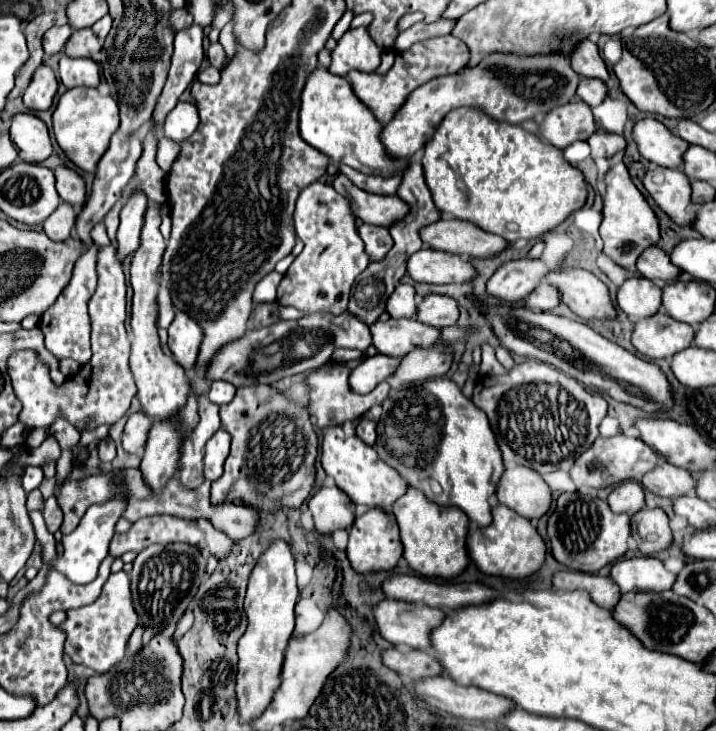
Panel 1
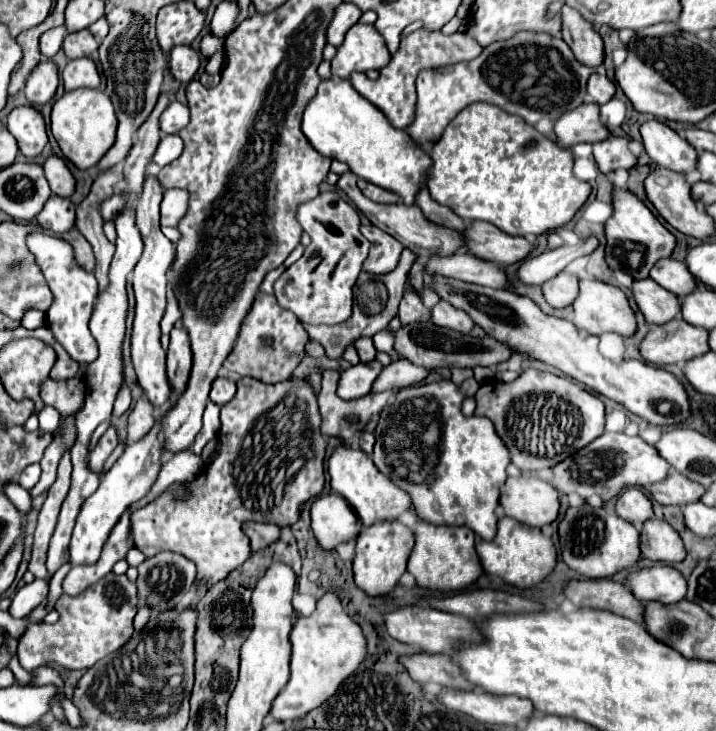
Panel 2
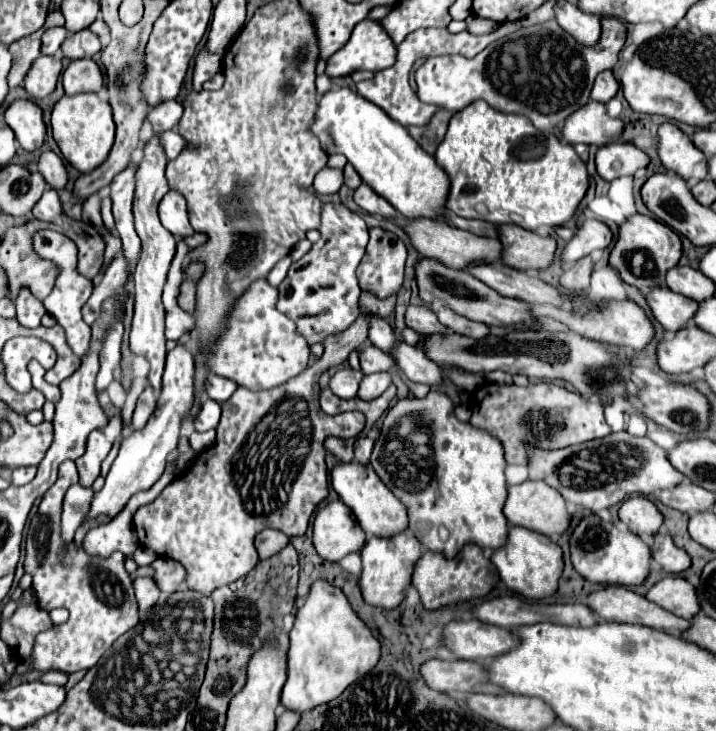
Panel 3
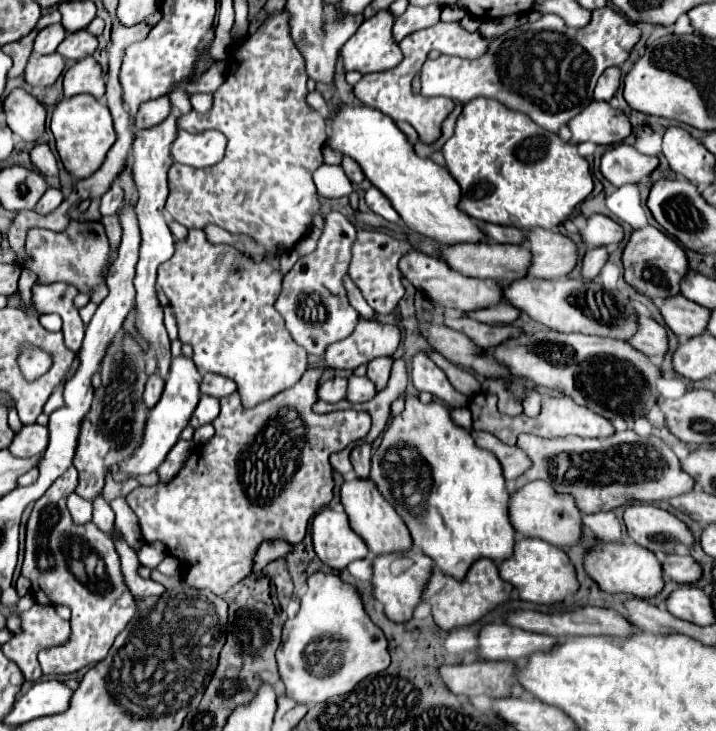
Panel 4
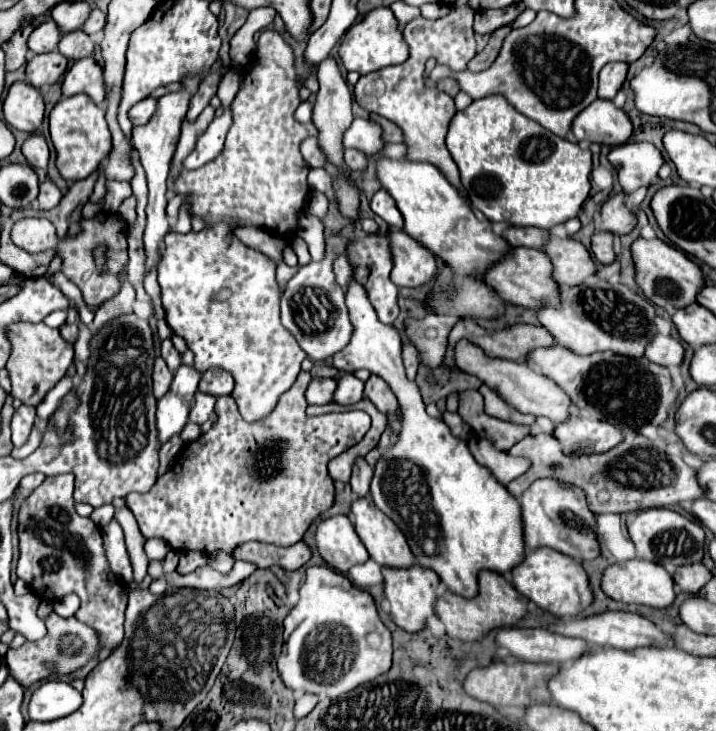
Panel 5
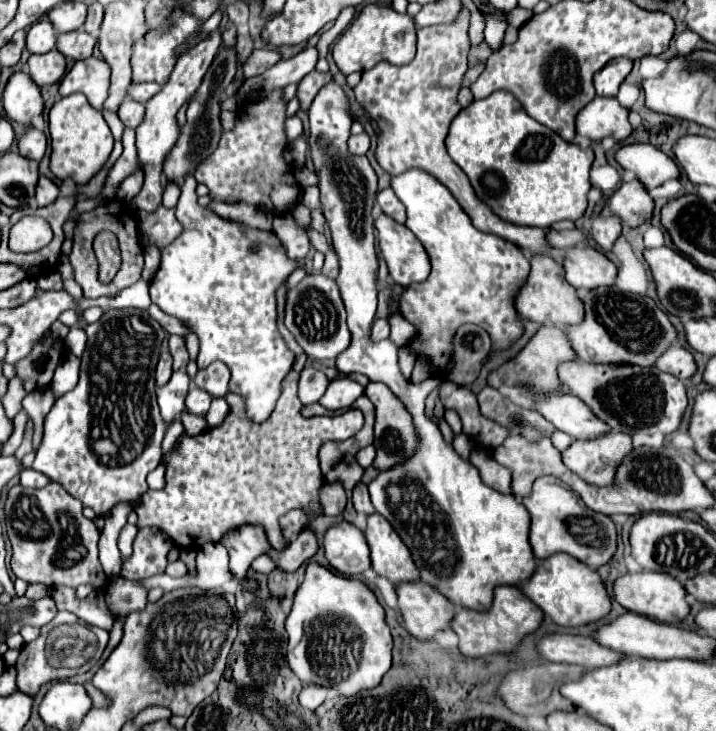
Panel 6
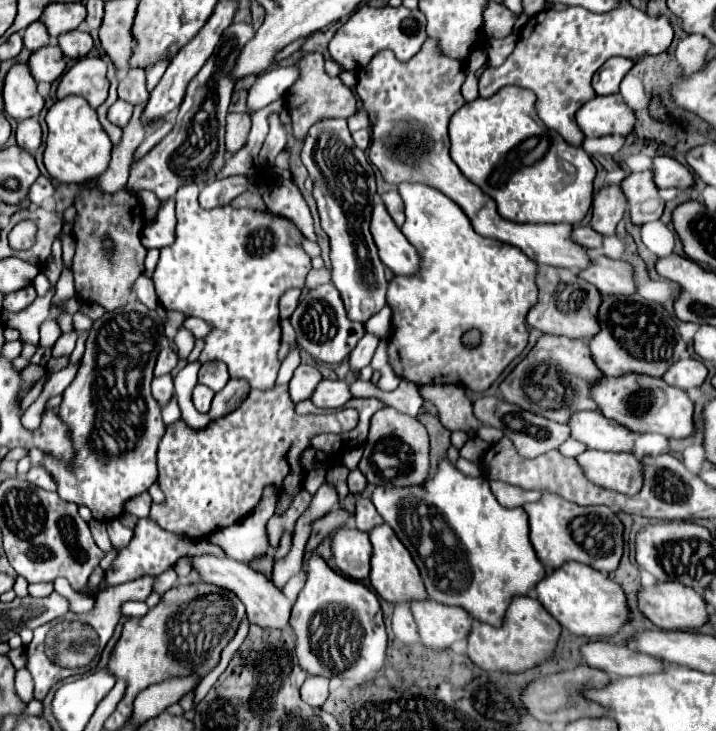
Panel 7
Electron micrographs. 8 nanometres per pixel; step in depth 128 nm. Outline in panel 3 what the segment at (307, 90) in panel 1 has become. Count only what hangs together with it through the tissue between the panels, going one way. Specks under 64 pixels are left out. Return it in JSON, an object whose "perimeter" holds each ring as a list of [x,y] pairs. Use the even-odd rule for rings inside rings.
{"perimeter":[[[334,88],[320,96],[318,110],[310,126],[312,134],[320,140],[326,154],[344,154],[348,162],[354,166],[354,170],[360,174],[362,182],[366,182],[372,190],[376,190],[380,196],[384,196],[402,216],[406,218],[442,218],[444,212],[444,200],[448,196],[448,176],[446,172],[436,164],[434,156],[424,152],[420,144],[408,134],[408,130],[400,124],[396,124],[382,108],[372,104],[370,100],[362,98],[360,94],[352,92],[350,88]]]}

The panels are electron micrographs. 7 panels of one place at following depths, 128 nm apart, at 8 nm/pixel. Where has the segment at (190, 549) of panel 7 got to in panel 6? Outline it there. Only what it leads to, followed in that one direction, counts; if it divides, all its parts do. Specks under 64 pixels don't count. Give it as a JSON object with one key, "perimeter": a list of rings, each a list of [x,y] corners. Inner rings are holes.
{"perimeter":[[[140,528],[134,540],[134,554],[122,564],[122,576],[128,580],[144,580],[164,574],[170,548],[174,548],[172,540],[168,540],[156,528]]]}

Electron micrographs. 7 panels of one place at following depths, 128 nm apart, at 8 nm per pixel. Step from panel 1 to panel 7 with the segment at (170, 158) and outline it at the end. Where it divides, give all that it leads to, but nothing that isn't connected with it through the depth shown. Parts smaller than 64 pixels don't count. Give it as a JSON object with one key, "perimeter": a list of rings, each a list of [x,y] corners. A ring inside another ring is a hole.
{"perimeter":[[[184,184],[176,192],[176,240],[160,250],[158,266],[152,274],[158,302],[166,310],[182,312],[184,316],[196,316],[206,320],[212,330],[204,338],[204,350],[200,364],[208,360],[220,360],[228,366],[232,378],[242,378],[256,390],[272,390],[280,370],[280,320],[278,298],[288,288],[302,288],[306,274],[310,272],[310,258],[302,250],[300,230],[286,218],[278,218],[270,212],[254,212],[248,208],[236,210],[222,206],[204,210],[198,204],[198,186]]]}

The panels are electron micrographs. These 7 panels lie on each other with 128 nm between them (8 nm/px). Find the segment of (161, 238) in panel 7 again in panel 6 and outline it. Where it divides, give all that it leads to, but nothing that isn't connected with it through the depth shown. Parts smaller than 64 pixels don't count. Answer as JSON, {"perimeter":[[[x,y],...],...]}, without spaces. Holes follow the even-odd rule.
{"perimeter":[[[166,182],[166,186],[164,186],[164,206],[166,208],[176,206],[178,198],[180,198],[180,184],[178,182]]]}

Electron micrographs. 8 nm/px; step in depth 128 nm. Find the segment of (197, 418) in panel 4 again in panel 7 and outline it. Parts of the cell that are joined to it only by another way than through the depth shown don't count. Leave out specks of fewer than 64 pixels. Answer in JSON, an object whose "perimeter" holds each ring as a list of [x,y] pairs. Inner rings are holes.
{"perimeter":[[[196,384],[194,394],[192,394],[192,400],[194,400],[196,410],[200,410],[200,412],[208,412],[208,410],[210,410],[210,402],[212,402],[212,398],[214,398],[214,392],[212,392],[208,386]]]}

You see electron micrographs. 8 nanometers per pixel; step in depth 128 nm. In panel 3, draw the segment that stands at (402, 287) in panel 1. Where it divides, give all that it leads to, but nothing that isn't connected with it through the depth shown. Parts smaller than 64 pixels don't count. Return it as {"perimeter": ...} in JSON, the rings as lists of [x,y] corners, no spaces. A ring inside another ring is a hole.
{"perimeter":[[[410,304],[406,308],[406,326],[416,332],[448,332],[426,304]]]}

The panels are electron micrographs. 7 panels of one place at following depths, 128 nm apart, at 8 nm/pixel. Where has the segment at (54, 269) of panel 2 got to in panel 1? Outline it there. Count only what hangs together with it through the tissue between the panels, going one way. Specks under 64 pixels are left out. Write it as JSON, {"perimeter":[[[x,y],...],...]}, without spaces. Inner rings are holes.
{"perimeter":[[[96,224],[92,230],[92,246],[78,258],[74,266],[74,274],[70,284],[64,288],[64,292],[58,296],[58,300],[40,316],[38,328],[44,334],[44,344],[46,348],[58,358],[72,358],[80,364],[86,364],[92,356],[90,352],[90,320],[88,320],[88,300],[96,290],[96,260],[98,260],[98,250],[102,246],[108,246],[110,240],[106,236],[104,224]]]}

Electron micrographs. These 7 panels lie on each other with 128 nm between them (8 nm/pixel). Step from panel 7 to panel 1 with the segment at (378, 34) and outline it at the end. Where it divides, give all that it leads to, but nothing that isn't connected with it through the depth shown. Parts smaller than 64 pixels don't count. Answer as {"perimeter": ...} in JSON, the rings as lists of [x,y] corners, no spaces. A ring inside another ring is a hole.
{"perimeter":[[[366,28],[348,30],[332,50],[332,64],[328,70],[338,76],[346,76],[350,70],[374,72],[380,64],[380,54],[382,50],[374,44]]]}

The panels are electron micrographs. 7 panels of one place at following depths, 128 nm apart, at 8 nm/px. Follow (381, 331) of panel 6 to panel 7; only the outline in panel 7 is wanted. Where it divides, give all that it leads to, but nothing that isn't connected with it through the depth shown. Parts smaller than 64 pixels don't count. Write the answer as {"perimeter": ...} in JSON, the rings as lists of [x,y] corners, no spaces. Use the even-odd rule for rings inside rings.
{"perimeter":[[[366,332],[364,338],[360,338],[360,342],[356,344],[356,348],[350,354],[350,366],[352,366],[352,370],[358,372],[358,370],[362,370],[364,366],[370,364],[378,342],[380,342],[380,338],[376,334],[370,334],[370,332]]]}

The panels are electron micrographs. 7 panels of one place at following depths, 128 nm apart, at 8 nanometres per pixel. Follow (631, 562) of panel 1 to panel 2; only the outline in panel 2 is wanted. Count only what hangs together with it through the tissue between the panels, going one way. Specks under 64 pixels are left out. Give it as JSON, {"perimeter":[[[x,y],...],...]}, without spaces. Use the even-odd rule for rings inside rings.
{"perimeter":[[[662,564],[628,572],[626,584],[630,586],[632,594],[642,602],[660,600],[664,604],[672,604],[676,600],[682,600],[686,594],[684,576],[676,568]]]}

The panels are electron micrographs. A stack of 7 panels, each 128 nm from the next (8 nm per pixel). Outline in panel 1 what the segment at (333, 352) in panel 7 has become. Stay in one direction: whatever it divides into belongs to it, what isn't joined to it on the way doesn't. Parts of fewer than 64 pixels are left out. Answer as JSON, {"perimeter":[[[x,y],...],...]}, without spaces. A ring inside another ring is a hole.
{"perimeter":[[[308,184],[296,202],[294,228],[296,236],[304,242],[304,250],[296,256],[278,286],[278,304],[294,306],[302,312],[342,312],[348,306],[358,274],[370,264],[348,200],[328,184]]]}

